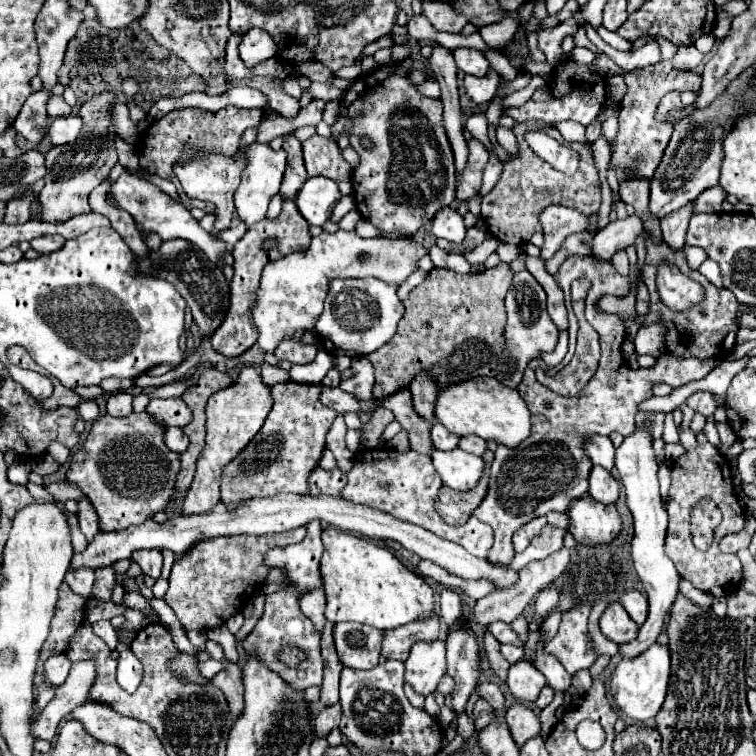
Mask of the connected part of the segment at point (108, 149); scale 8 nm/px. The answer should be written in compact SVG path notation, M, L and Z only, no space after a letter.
M102 93L102 95L86 101L80 109L80 117L84 121L82 135L74 143L52 147L46 153L46 171L48 173L44 177L46 185L38 195L40 213L32 213L30 221L42 221L42 223L66 221L74 215L90 211L90 205L88 205L90 191L108 177L110 169L118 161L116 149L112 143L112 135L116 131L108 119L108 111L112 109L112 99L114 99L112 93Z

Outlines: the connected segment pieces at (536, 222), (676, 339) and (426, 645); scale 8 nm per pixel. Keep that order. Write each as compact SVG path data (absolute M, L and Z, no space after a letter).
M516 125L514 133L518 139L518 155L510 155L508 161L504 161L502 177L496 183L496 187L482 197L482 219L488 223L488 231L498 237L498 241L512 245L522 245L528 243L534 233L540 233L540 213L542 209L550 205L564 205L564 207L574 207L580 211L586 211L586 215L596 213L600 207L600 179L598 179L598 169L596 161L592 155L593 143L568 143L563 140L560 132L553 127L546 129L546 133L559 143L572 147L578 151L580 164L578 171L574 175L564 175L556 169L552 169L546 161L542 161L528 145L524 135L528 131L536 131L532 125Z
M650 235L644 237L646 241L646 261L642 265L642 279L650 291L650 303L648 303L648 313L646 315L638 315L636 313L636 319L634 323L638 327L642 325L652 325L652 323L662 323L664 325L664 343L666 343L666 353L672 355L672 357L678 357L678 359L686 359L686 357L696 357L700 361L708 361L708 359L724 359L728 353L732 353L734 345L736 345L736 333L740 329L738 325L738 313L740 313L740 303L736 301L736 297L732 295L732 291L728 289L718 289L716 285L712 285L710 281L702 283L706 287L706 295L704 295L704 301L696 307L696 309L690 309L690 311L682 311L682 313L676 313L676 311L670 311L666 309L666 305L658 299L658 293L656 293L656 283L654 283L654 275L656 275L656 265L650 263L650 257L678 257L678 263L680 267L694 279L696 277L696 271L690 271L688 263L686 263L686 253L684 249L672 249L666 241L654 241Z
M418 641L406 659L406 681L414 691L428 695L436 691L438 681L446 675L446 649L444 641Z

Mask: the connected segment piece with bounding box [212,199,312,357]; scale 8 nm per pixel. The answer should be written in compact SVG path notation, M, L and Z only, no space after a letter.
M286 199L282 203L282 211L276 219L262 219L262 223L256 223L246 231L246 235L234 245L234 277L230 281L230 307L218 325L218 329L212 333L212 347L222 353L224 357L236 357L244 353L250 345L258 339L258 329L252 321L252 305L256 299L260 273L266 263L280 259L294 251L304 251L310 245L310 223L300 215L294 199Z

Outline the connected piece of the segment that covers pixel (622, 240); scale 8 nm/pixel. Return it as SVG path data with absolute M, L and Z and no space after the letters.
M638 215L612 221L608 223L608 227L604 227L594 235L592 253L598 255L600 259L610 259L618 249L634 245L636 237L642 233L644 233L644 221Z

